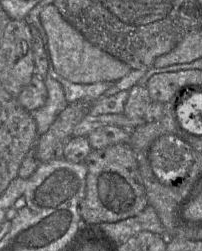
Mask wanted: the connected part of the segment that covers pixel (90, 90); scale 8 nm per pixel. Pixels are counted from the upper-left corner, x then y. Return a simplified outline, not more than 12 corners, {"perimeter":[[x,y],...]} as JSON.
{"perimeter":[[46,50],[51,79],[63,88],[68,104],[89,105],[103,97],[116,82],[75,84],[57,74]]}

